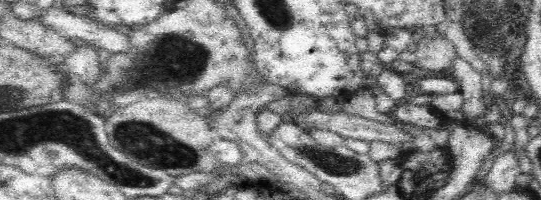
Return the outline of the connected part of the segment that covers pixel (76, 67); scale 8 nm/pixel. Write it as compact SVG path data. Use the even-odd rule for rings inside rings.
M91 46L75 47L65 59L69 74L86 85L95 84L100 77L99 65L102 53Z

